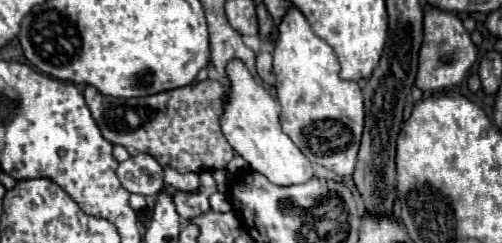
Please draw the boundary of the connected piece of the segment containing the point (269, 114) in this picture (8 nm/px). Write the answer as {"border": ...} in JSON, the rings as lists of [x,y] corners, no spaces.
{"border":[[[232,60],[228,72],[230,94],[222,116],[222,134],[230,146],[252,166],[252,170],[264,174],[272,184],[294,186],[314,178],[312,162],[300,152],[300,148],[282,132],[280,104],[270,92],[260,86],[240,60]]]}

